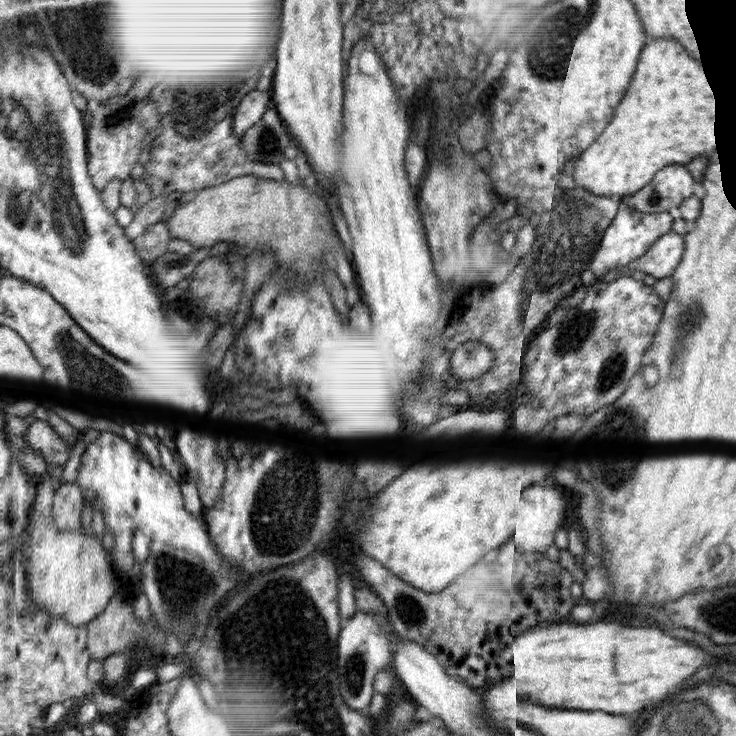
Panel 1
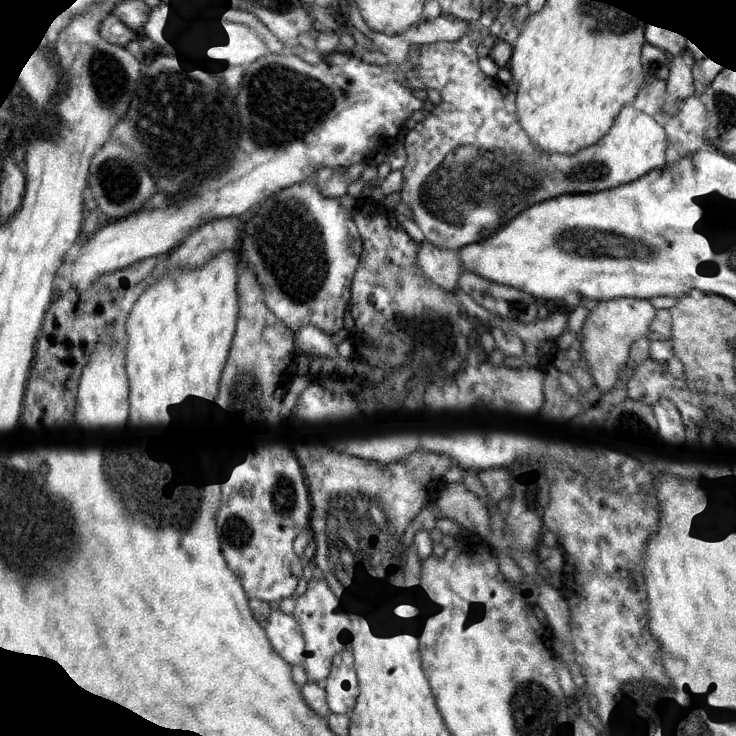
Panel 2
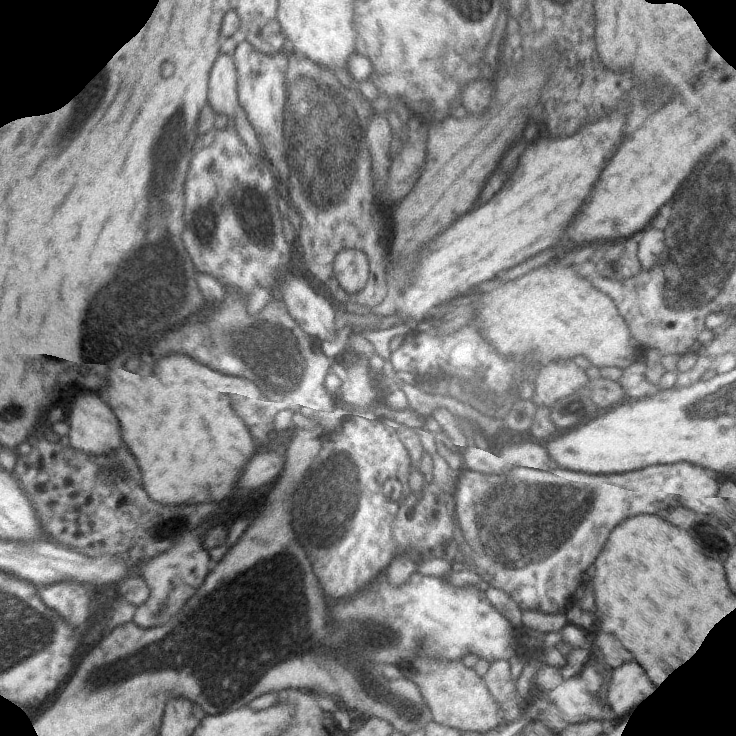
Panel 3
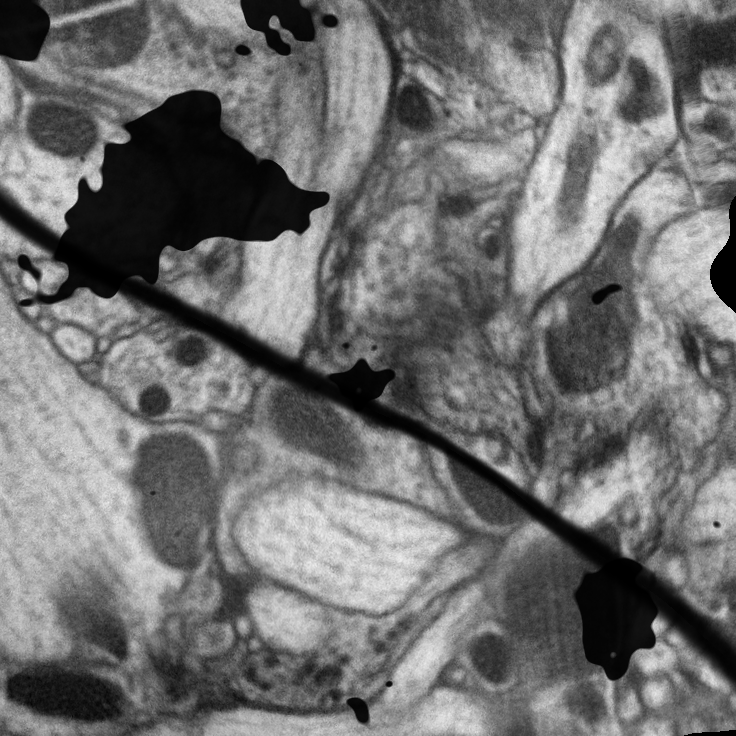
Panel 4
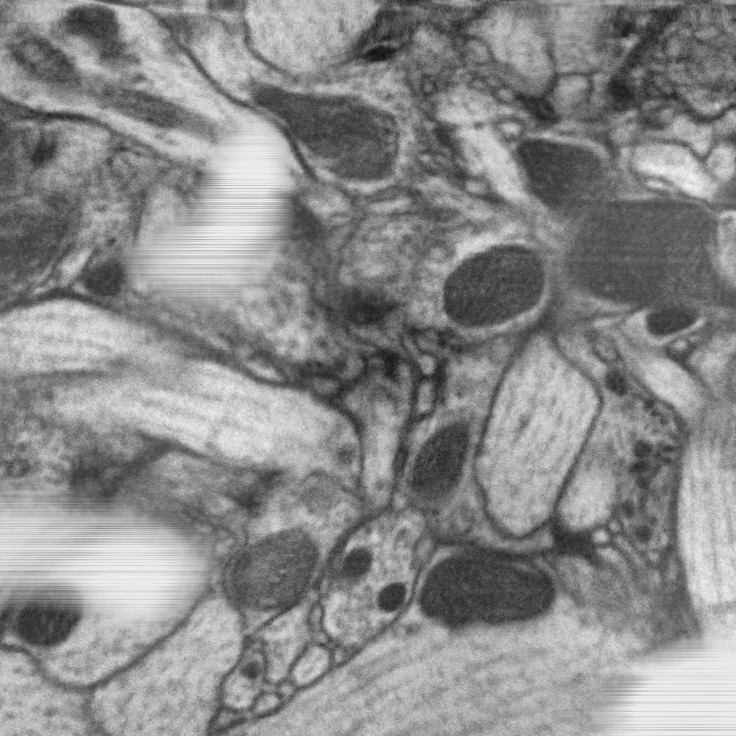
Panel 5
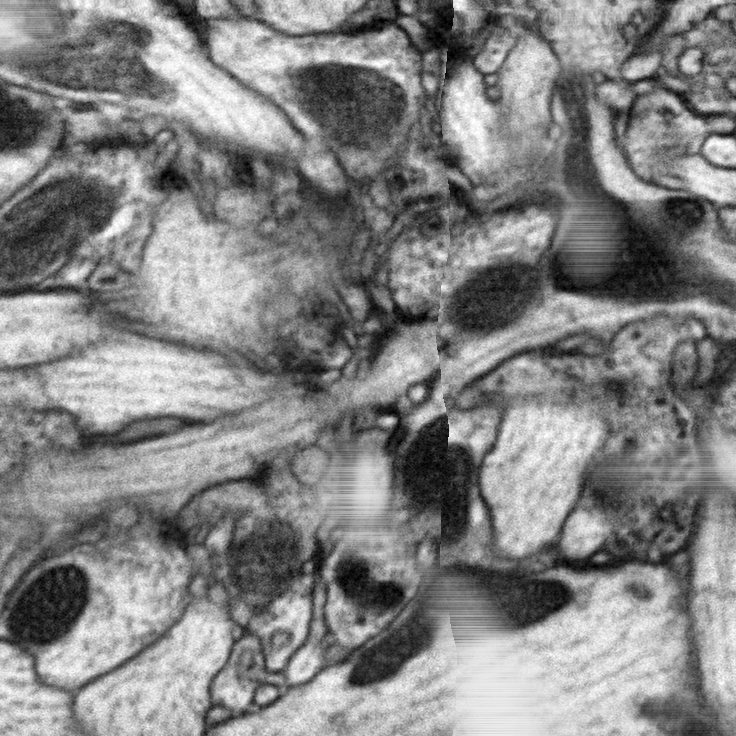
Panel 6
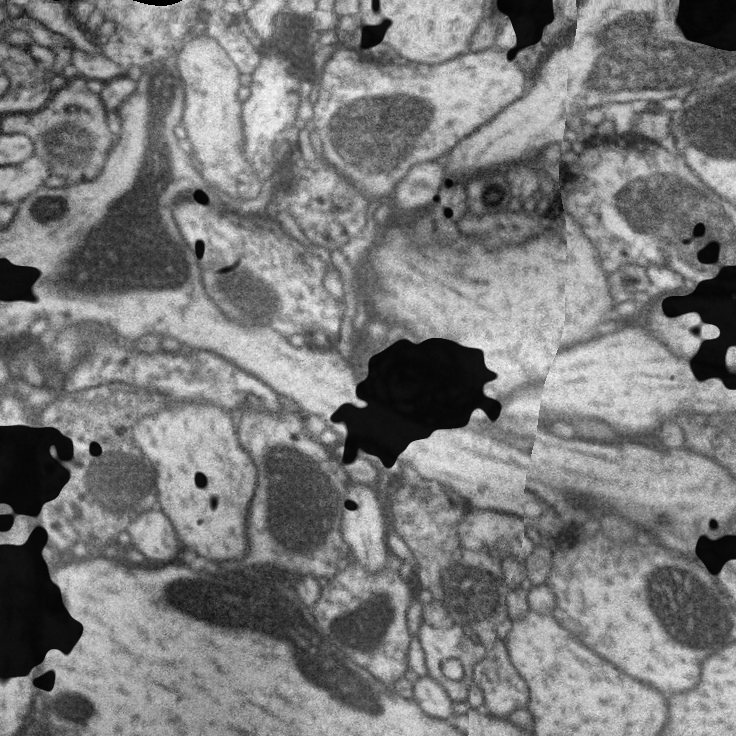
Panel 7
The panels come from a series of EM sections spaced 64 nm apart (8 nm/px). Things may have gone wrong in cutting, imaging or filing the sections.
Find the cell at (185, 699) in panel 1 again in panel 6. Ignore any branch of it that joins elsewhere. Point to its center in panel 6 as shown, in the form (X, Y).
(734, 189)

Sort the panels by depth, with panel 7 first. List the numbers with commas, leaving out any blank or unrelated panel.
7, 6, 3, 1, 5, 4, 2

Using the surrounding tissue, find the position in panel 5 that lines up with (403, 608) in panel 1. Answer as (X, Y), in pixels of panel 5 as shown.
(612, 375)

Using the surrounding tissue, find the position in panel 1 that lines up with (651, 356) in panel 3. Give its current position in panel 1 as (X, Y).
(160, 205)

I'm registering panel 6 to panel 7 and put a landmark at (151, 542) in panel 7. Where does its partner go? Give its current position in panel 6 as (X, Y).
(582, 544)

